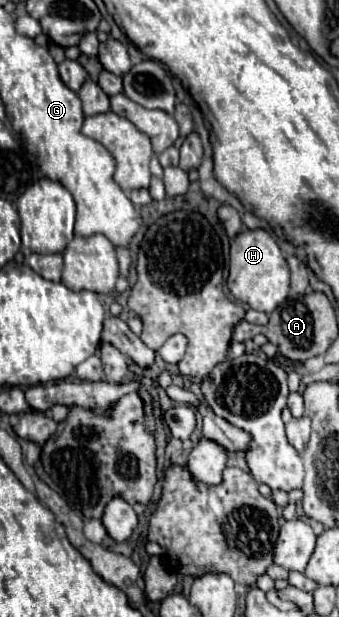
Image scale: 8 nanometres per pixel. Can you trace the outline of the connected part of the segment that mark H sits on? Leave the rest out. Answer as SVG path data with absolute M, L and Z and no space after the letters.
M266 230L240 232L230 246L228 288L234 298L260 312L274 312L288 296L288 264Z

